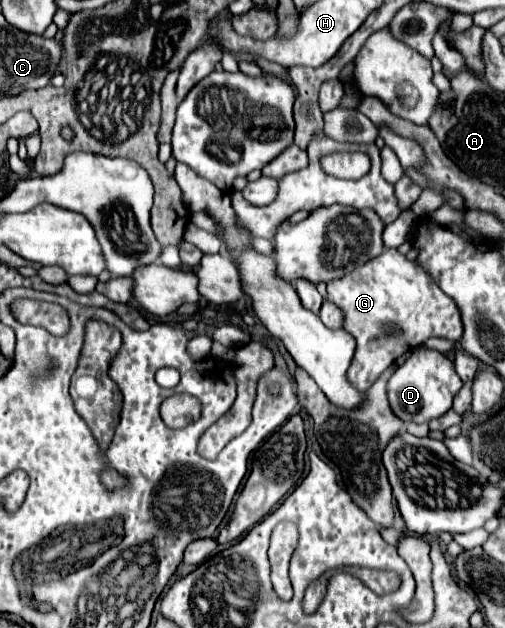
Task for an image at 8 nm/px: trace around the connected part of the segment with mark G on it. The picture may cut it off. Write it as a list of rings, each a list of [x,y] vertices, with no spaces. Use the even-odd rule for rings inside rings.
[[[386,249],[376,259],[364,263],[362,267],[356,267],[356,271],[352,271],[350,275],[330,281],[328,283],[328,299],[340,307],[340,311],[344,313],[342,329],[346,329],[358,343],[356,355],[348,369],[348,383],[352,387],[356,387],[358,391],[368,391],[372,387],[372,383],[382,375],[384,369],[388,369],[406,351],[424,345],[426,339],[444,337],[444,339],[450,339],[456,343],[462,337],[462,319],[460,319],[456,303],[448,295],[444,295],[444,291],[440,291],[440,287],[436,287],[436,283],[432,283],[432,279],[428,277],[428,273],[422,267],[416,267],[414,261],[408,261],[396,249]],[[390,321],[400,327],[400,333],[388,337],[382,331],[382,325],[390,323]]]

